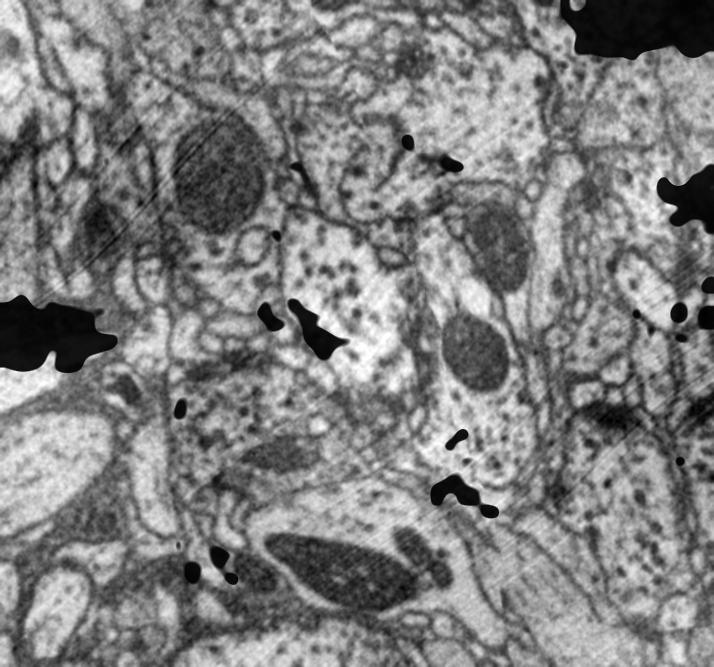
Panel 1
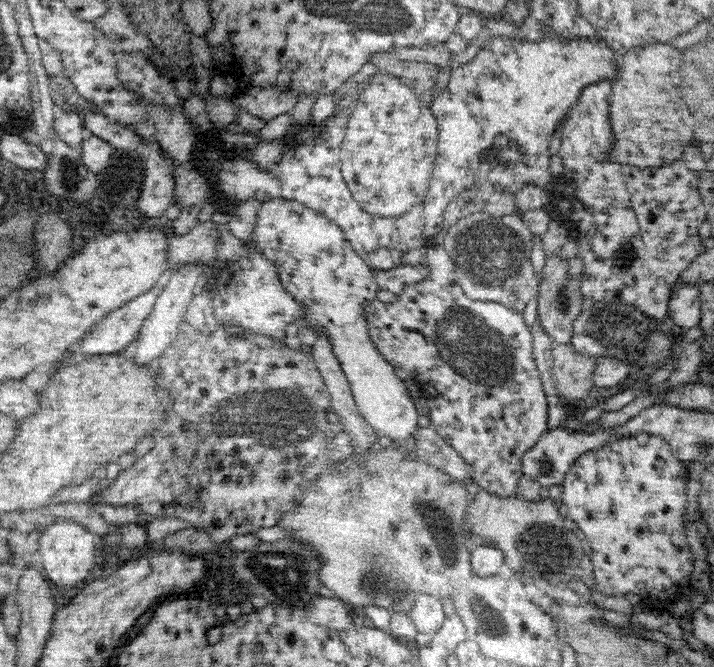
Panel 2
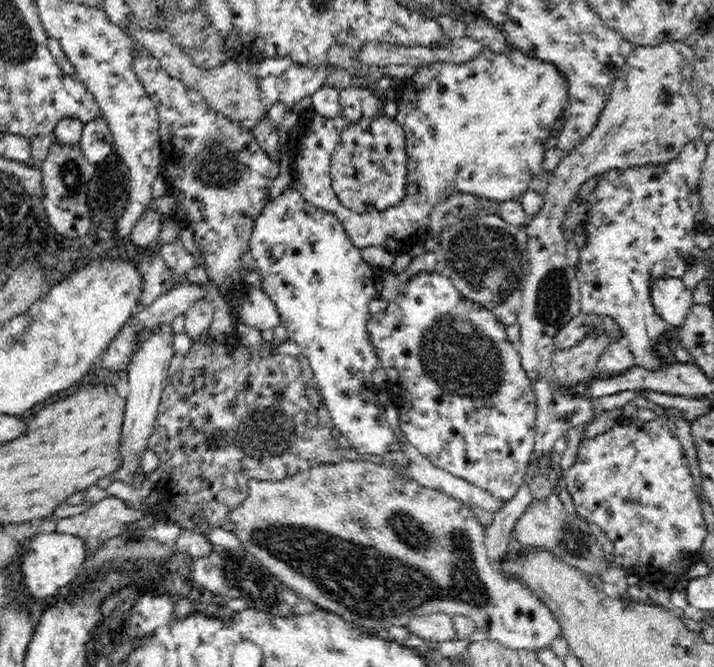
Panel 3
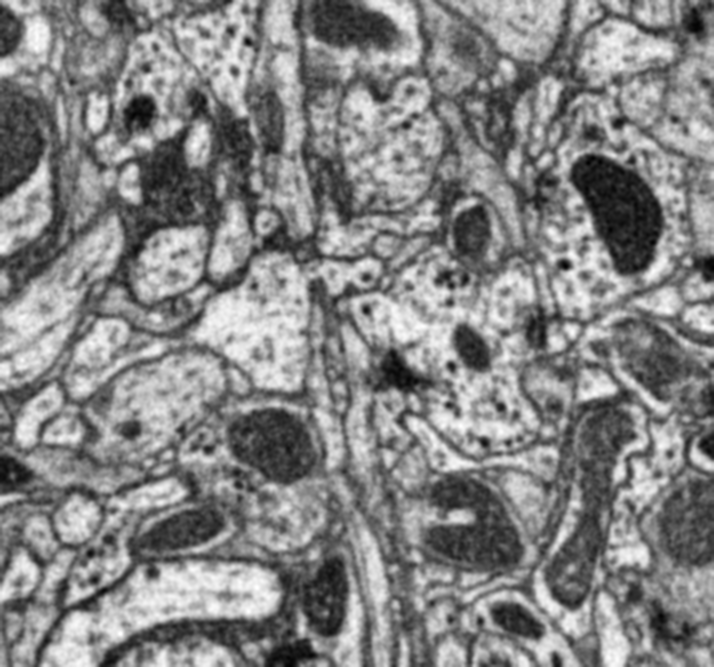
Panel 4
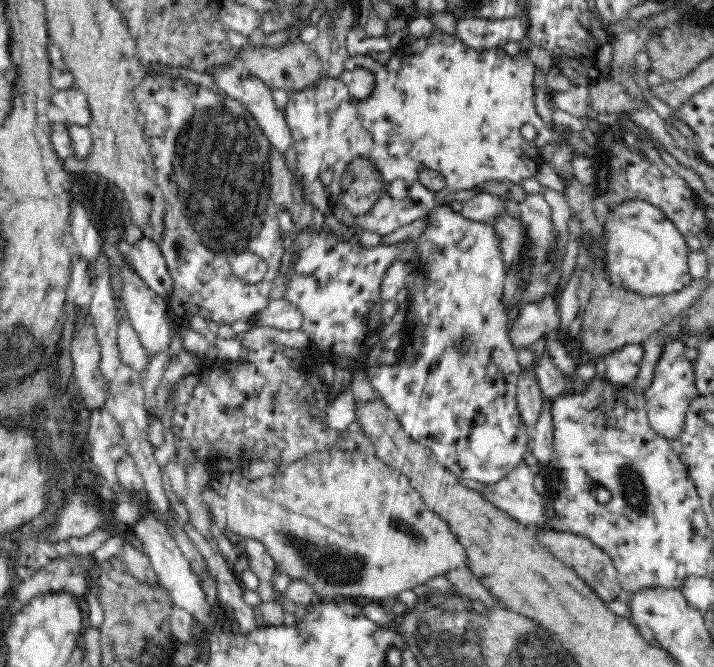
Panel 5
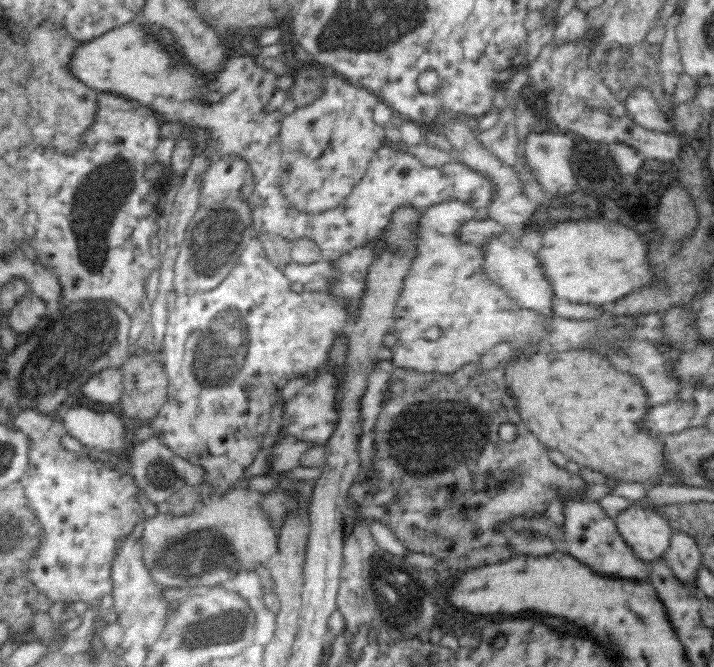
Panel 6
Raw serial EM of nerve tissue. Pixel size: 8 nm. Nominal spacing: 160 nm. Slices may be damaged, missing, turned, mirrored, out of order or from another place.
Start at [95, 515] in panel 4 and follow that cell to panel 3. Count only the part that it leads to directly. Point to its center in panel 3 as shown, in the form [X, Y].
[55, 559]

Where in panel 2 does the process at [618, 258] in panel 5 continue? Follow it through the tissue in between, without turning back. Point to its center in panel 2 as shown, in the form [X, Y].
[686, 308]

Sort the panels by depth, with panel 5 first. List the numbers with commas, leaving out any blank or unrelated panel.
5, 1, 3, 2, 6, 4

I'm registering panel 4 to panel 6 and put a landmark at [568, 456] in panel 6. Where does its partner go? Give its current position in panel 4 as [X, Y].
[140, 460]

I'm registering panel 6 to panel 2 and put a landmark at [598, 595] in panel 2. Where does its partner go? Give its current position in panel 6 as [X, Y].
[113, 603]

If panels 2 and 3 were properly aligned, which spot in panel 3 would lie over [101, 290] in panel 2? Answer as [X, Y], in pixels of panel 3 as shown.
[101, 310]

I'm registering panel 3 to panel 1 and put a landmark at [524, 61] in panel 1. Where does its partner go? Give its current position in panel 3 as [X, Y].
[522, 79]

